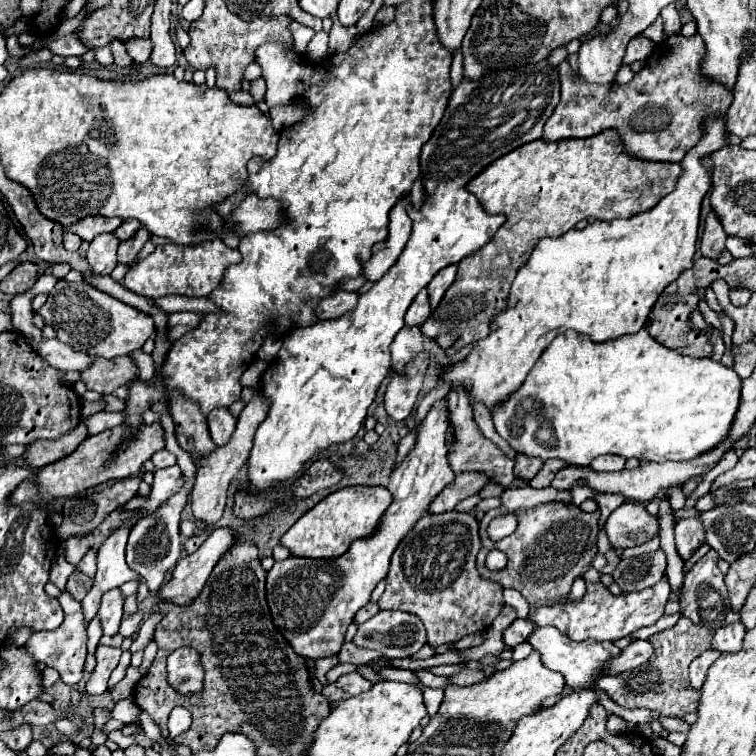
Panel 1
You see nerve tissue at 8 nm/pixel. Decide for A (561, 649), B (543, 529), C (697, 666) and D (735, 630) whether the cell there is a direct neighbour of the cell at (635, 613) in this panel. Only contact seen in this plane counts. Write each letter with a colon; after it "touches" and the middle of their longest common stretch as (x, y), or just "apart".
A: touches (574, 639)
B: touches (551, 604)
C: apart
D: apart

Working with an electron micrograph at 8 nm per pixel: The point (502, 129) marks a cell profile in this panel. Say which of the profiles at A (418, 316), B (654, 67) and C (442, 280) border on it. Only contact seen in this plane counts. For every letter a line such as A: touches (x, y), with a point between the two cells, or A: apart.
A: touches (411, 304)
B: touches (557, 104)
C: touches (439, 271)

